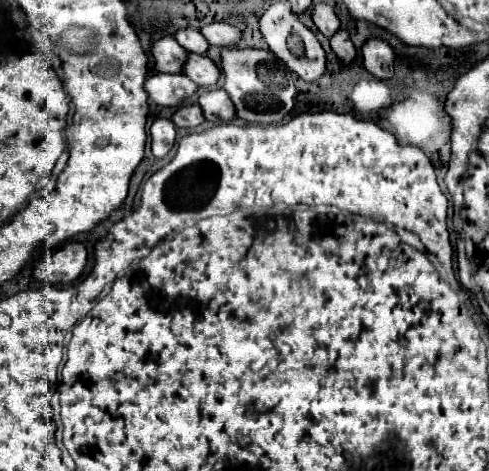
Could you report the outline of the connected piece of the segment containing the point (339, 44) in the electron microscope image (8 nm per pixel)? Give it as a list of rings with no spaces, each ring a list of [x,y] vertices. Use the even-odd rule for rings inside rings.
[[[339,29],[339,31],[331,37],[331,49],[337,53],[337,57],[339,57],[345,65],[355,59],[355,47],[353,47],[353,43],[351,43],[351,39],[349,39],[349,33],[343,31],[343,29]]]

